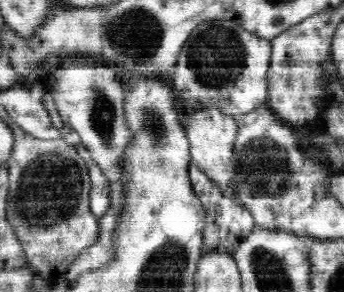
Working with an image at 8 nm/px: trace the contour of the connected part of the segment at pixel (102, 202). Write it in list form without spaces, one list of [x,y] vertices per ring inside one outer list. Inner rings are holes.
[[[81,142],[74,145],[74,148],[85,160],[86,166],[88,167],[88,174],[91,178],[89,204],[91,212],[100,219],[111,206],[110,183],[108,183],[108,177],[102,174],[102,169],[98,167],[98,164],[94,163],[94,159],[92,159],[90,151],[88,151]]]

